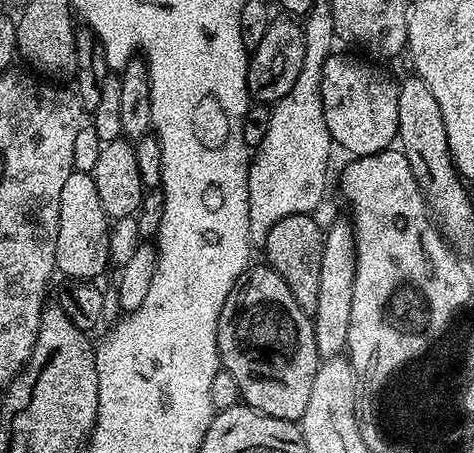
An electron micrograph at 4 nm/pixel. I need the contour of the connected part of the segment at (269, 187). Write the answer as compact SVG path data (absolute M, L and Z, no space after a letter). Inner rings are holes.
M319 65L300 67L292 91L273 102L268 135L253 150L248 171L248 231L251 242L265 242L268 231L288 215L313 214L326 193L326 172L330 169L332 142L324 123L322 69Z

